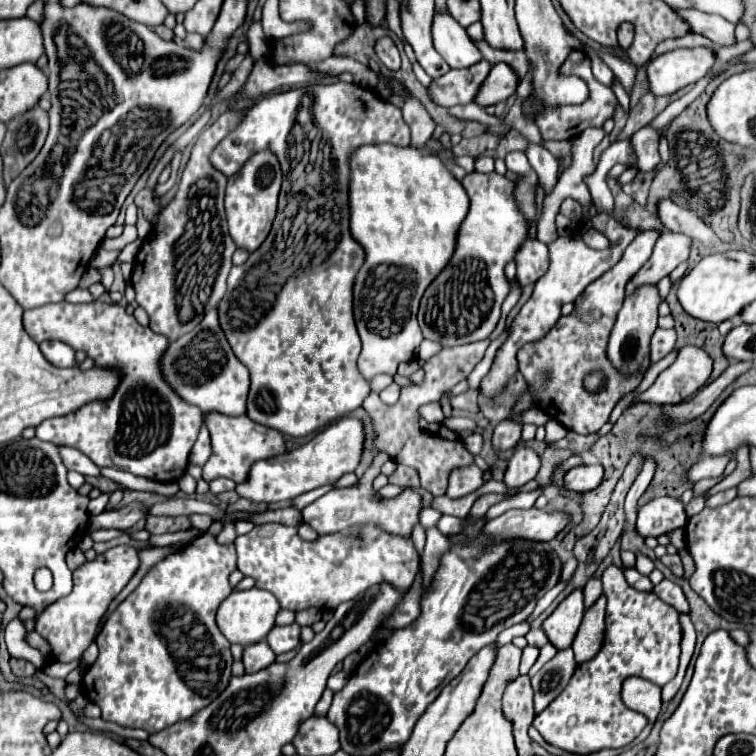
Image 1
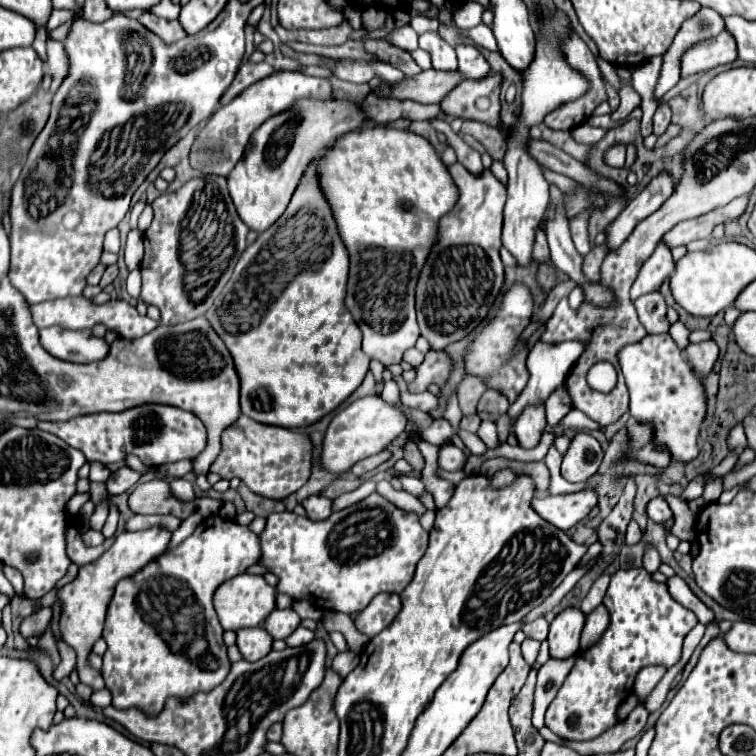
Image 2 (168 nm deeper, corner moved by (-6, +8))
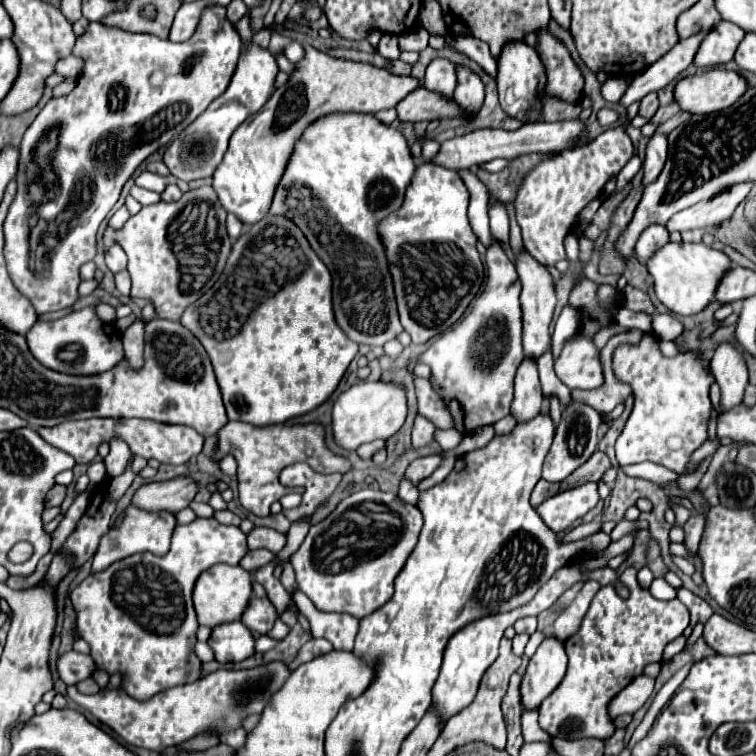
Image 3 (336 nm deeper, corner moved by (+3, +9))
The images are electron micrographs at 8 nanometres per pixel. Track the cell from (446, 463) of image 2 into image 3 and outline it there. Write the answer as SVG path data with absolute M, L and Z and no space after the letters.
M417 414L413 424L413 448L421 448L433 442L433 432L435 432L435 426L425 416Z

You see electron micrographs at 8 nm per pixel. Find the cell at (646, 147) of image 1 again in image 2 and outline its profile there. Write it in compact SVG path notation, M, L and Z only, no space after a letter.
M664 103L664 105L658 105L656 113L654 113L654 135L664 135L664 131L668 129L670 125L670 107Z

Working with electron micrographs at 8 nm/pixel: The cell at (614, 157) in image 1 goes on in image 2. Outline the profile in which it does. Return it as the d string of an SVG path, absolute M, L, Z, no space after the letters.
M652 57L634 69L631 81L632 87L641 97L643 138L653 133L653 115L658 107L658 102L654 101L654 85L658 81L660 69L662 69L662 57Z

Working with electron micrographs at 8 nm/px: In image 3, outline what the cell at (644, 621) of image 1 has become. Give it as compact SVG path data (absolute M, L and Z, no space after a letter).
M627 568L621 574L621 582L629 588L629 598L621 600L613 586L603 586L593 598L579 630L565 640L565 652L569 656L567 674L539 708L539 724L549 736L563 740L611 738L615 724L607 710L609 702L633 678L641 676L647 664L661 662L665 646L689 626L689 610L685 604L653 598L649 590L639 586L635 568Z

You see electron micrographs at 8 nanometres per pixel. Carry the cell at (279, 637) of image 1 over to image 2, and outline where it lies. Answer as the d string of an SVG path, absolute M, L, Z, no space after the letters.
M276 609L272 611L272 615L268 615L268 623L264 627L274 639L286 639L294 633L298 625L300 625L300 617L294 609L284 609L284 611Z

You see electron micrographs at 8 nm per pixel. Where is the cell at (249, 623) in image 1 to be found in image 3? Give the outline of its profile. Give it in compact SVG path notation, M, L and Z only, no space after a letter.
M215 564L209 570L205 570L193 588L193 606L197 612L197 622L201 626L217 626L223 622L239 620L241 614L247 608L247 602L251 598L251 572L243 570L241 566L229 566L229 564Z

